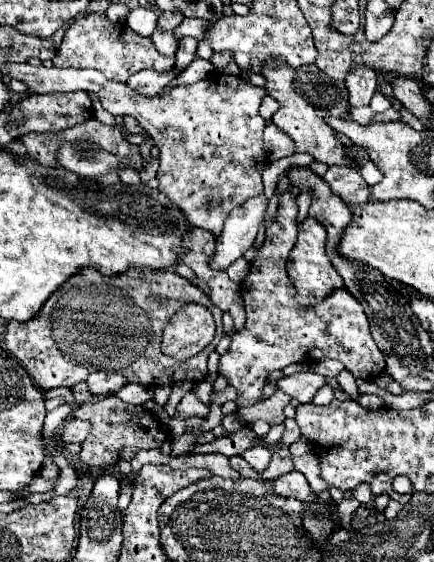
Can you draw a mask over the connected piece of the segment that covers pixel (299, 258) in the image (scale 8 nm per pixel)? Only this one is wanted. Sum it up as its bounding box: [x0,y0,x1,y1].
[286,217,344,305]

